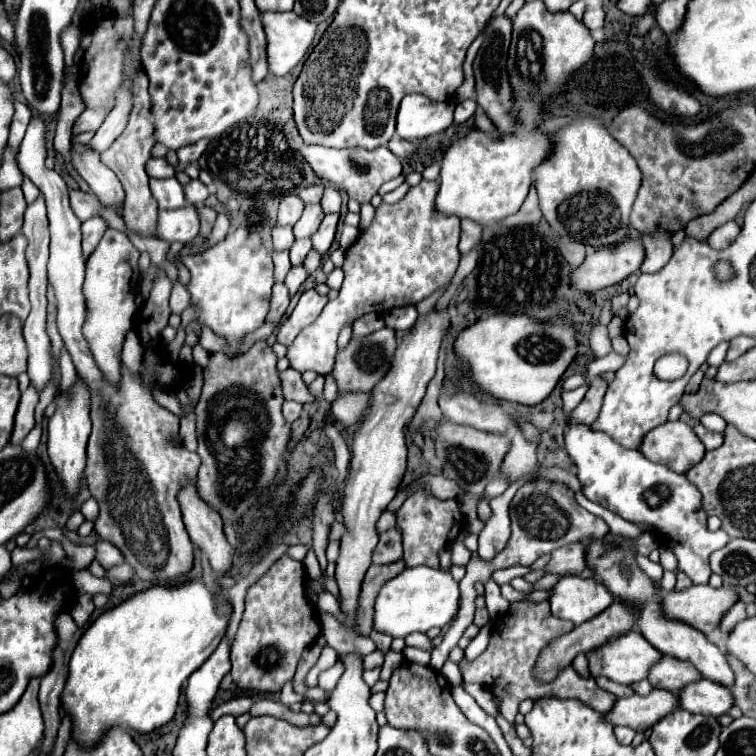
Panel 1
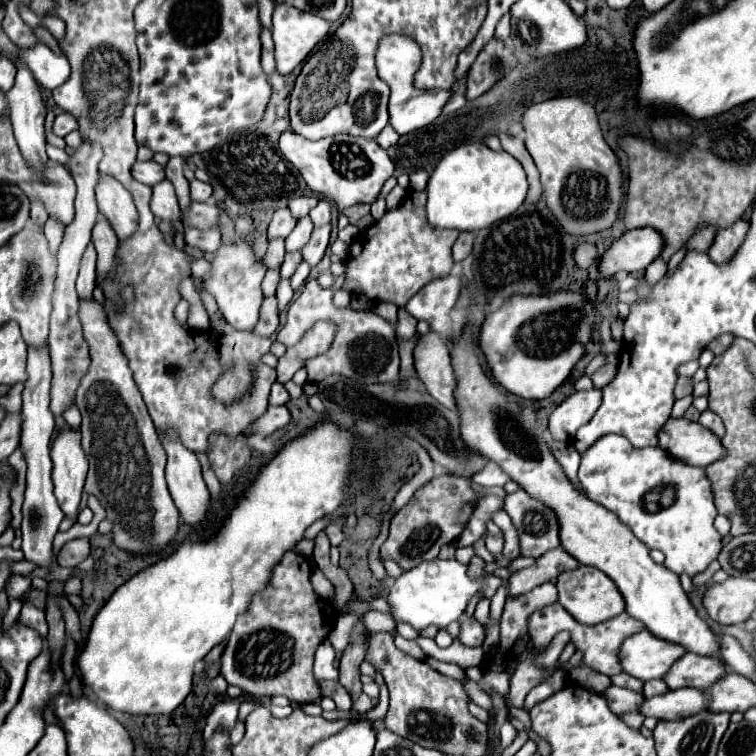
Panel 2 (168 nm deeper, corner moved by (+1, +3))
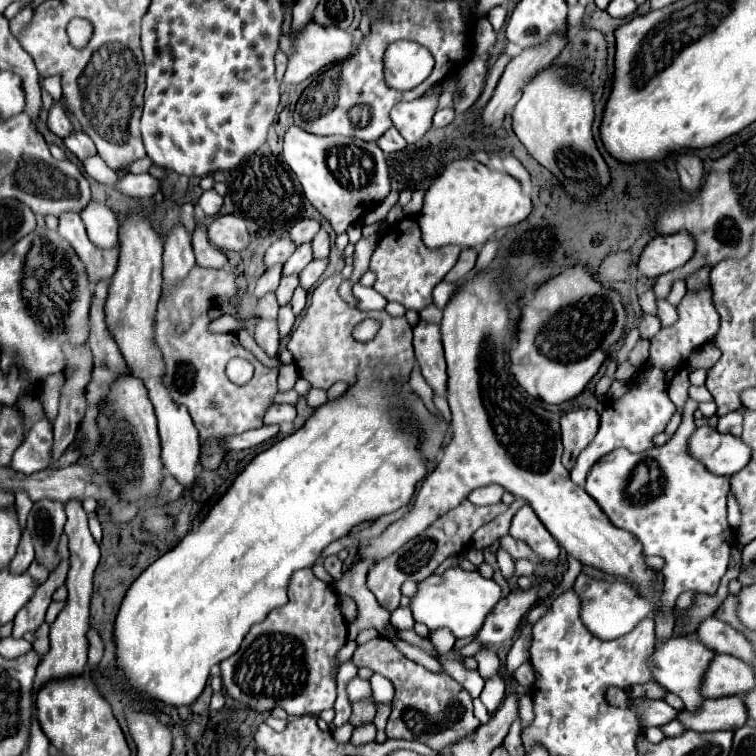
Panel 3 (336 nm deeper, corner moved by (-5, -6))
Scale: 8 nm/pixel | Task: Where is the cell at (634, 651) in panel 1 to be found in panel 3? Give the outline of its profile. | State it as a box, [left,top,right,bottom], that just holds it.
[651,636,715,712]

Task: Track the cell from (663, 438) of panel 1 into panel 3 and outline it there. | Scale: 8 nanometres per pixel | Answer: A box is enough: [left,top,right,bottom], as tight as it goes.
[689,426,751,476]

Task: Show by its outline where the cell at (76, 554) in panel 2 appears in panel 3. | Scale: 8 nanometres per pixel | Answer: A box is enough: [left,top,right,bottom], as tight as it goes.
[13,562,67,638]

